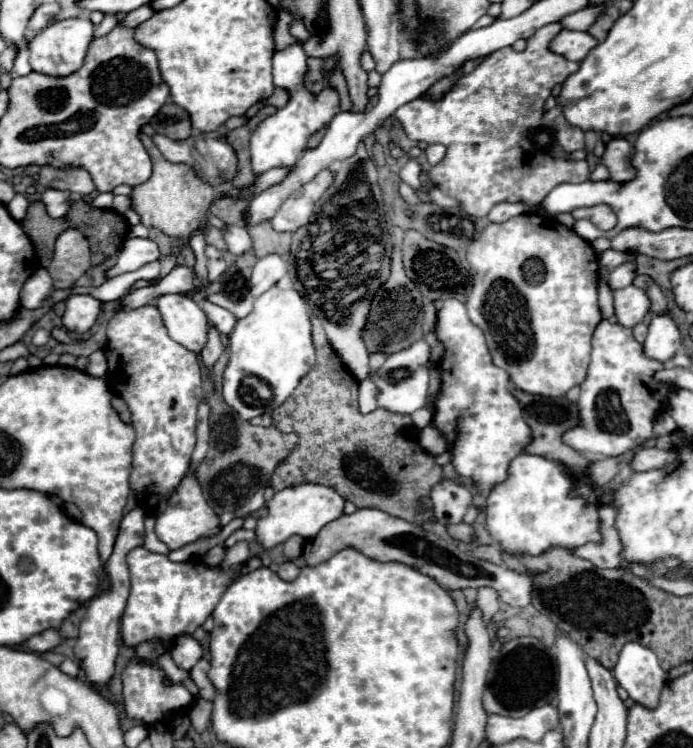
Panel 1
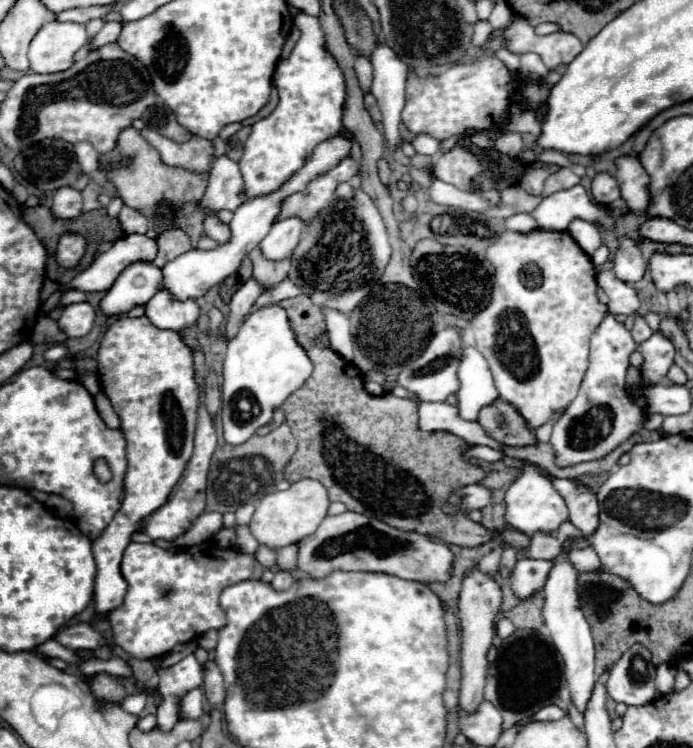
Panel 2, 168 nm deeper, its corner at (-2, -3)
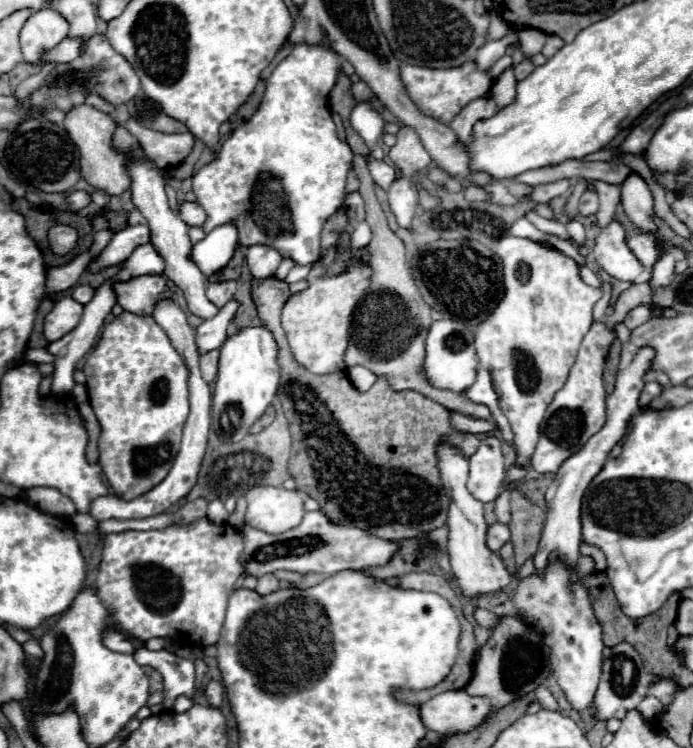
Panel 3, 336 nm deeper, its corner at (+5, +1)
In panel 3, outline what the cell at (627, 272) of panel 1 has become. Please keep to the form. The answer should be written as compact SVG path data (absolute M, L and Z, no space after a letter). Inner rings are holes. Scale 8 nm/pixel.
M612 220L606 228L602 228L594 246L596 262L616 280L634 282L642 272L640 260L626 244L626 230L618 220Z

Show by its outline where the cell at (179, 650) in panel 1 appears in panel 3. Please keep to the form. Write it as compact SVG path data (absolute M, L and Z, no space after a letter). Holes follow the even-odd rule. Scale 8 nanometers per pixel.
M142 646L136 654L134 660L142 666L152 666L162 674L164 680L164 702L162 708L170 710L176 702L178 696L194 696L196 692L196 678L194 678L194 662L188 658L180 658L172 652L160 650L160 652L150 652L146 646Z

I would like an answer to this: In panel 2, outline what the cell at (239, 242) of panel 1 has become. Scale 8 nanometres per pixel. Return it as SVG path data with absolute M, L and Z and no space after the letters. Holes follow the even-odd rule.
M205 216L203 228L205 228L205 234L209 238L213 238L215 242L227 242L229 236L231 236L229 226L225 222L221 222L219 218L215 218L215 216Z

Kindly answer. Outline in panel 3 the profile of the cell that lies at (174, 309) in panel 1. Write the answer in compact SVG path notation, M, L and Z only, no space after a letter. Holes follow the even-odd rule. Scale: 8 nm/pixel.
M138 276L130 282L116 284L118 304L138 316L152 316L160 300L174 300L172 288L162 276Z

